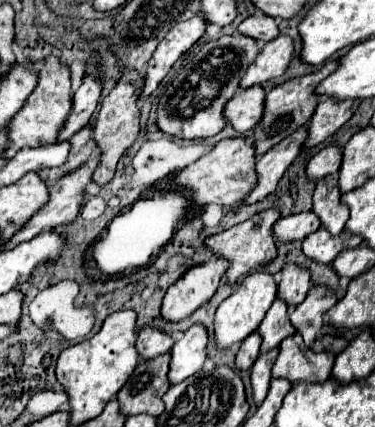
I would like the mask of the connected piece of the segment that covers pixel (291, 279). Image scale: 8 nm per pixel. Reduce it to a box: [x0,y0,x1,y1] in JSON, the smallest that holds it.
[278,265,310,309]

